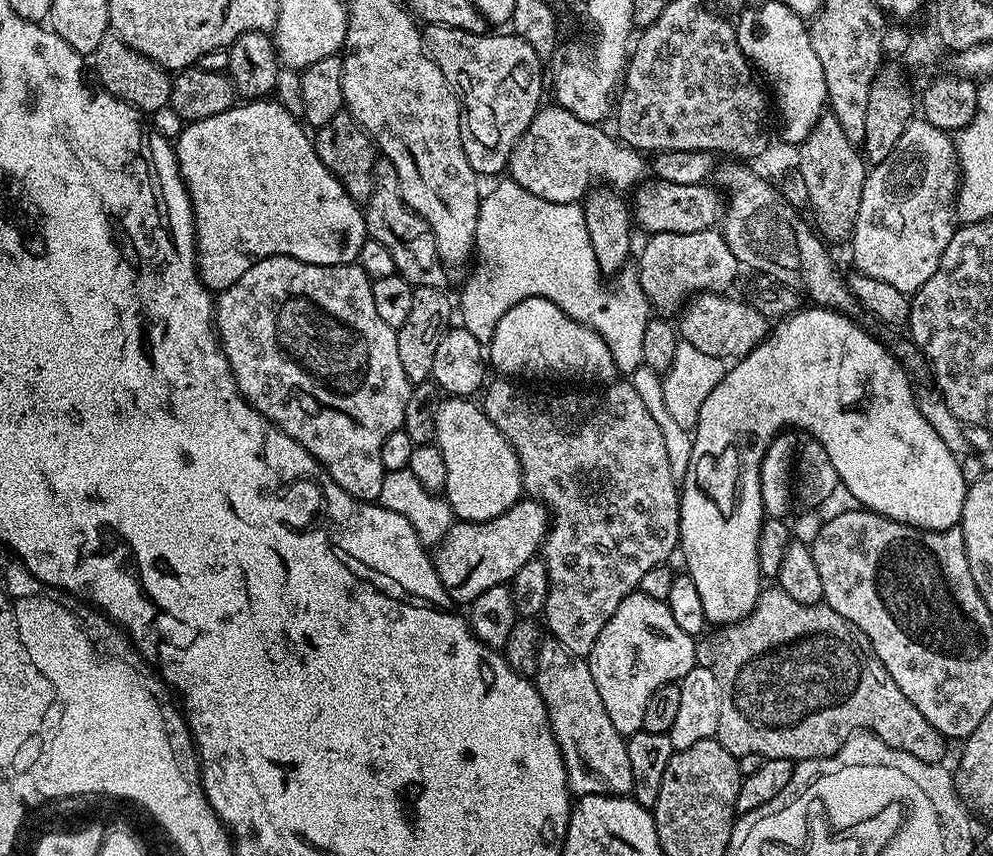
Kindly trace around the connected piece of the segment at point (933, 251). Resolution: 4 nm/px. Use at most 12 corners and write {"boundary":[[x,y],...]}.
{"boundary":[[913,119],[864,179],[855,271],[916,293],[958,220],[953,137]]}

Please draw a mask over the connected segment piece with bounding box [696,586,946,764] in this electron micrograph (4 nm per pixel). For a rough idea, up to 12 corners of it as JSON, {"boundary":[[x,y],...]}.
{"boundary":[[765,587],[696,663],[734,757],[945,736],[826,603]]}

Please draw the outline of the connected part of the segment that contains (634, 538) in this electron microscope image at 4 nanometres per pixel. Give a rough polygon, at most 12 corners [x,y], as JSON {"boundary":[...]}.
{"boundary":[[631,382],[483,389],[542,545],[551,639],[586,658],[680,543]]}

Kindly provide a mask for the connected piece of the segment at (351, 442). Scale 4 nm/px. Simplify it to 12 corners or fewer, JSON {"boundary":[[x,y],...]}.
{"boundary":[[254,262],[236,389],[379,501],[414,385],[359,263]]}

